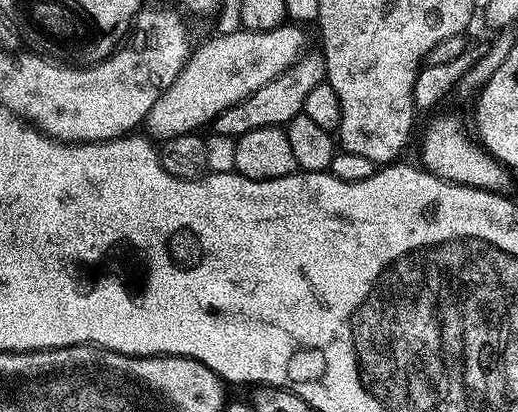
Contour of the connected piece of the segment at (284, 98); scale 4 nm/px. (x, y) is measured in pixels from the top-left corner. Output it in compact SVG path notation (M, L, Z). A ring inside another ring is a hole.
M307 52L299 61L290 66L282 75L270 79L266 87L254 91L245 101L234 107L226 107L210 124L211 132L227 137L238 138L246 135L246 131L258 131L258 127L287 126L298 114L304 111L306 95L314 91L314 87L325 84L324 58L319 52Z

